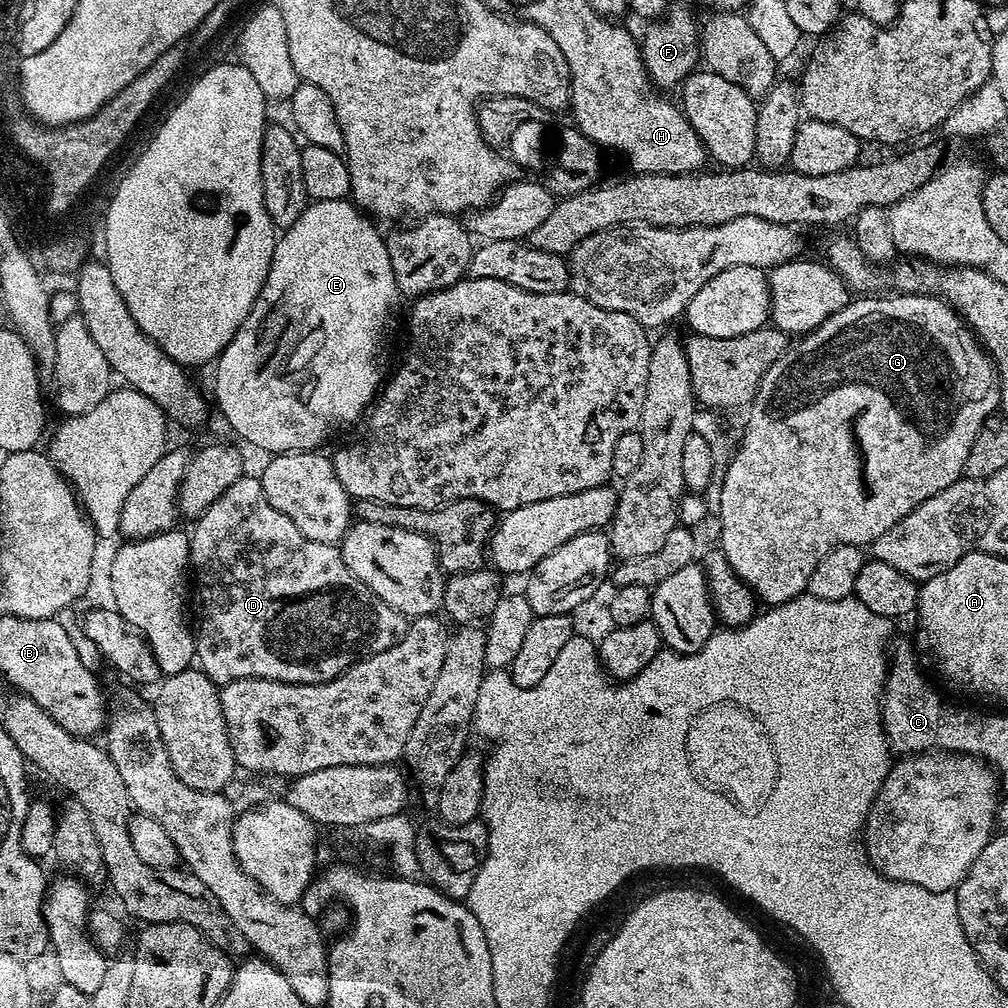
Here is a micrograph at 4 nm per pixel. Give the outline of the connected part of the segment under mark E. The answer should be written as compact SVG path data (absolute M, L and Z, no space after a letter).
M351 199L313 200L304 213L294 222L294 226L283 229L276 241L274 258L266 274L266 282L260 291L260 297L254 302L250 314L238 326L234 338L220 352L214 361L216 367L216 404L224 415L224 420L245 440L267 454L282 452L314 452L331 432L344 428L361 419L371 408L385 379L386 372L380 369L380 355L384 352L384 331L388 328L388 319L396 308L396 300L401 299L398 286L394 282L394 266L390 266L390 254L385 237L375 228L377 225Z

